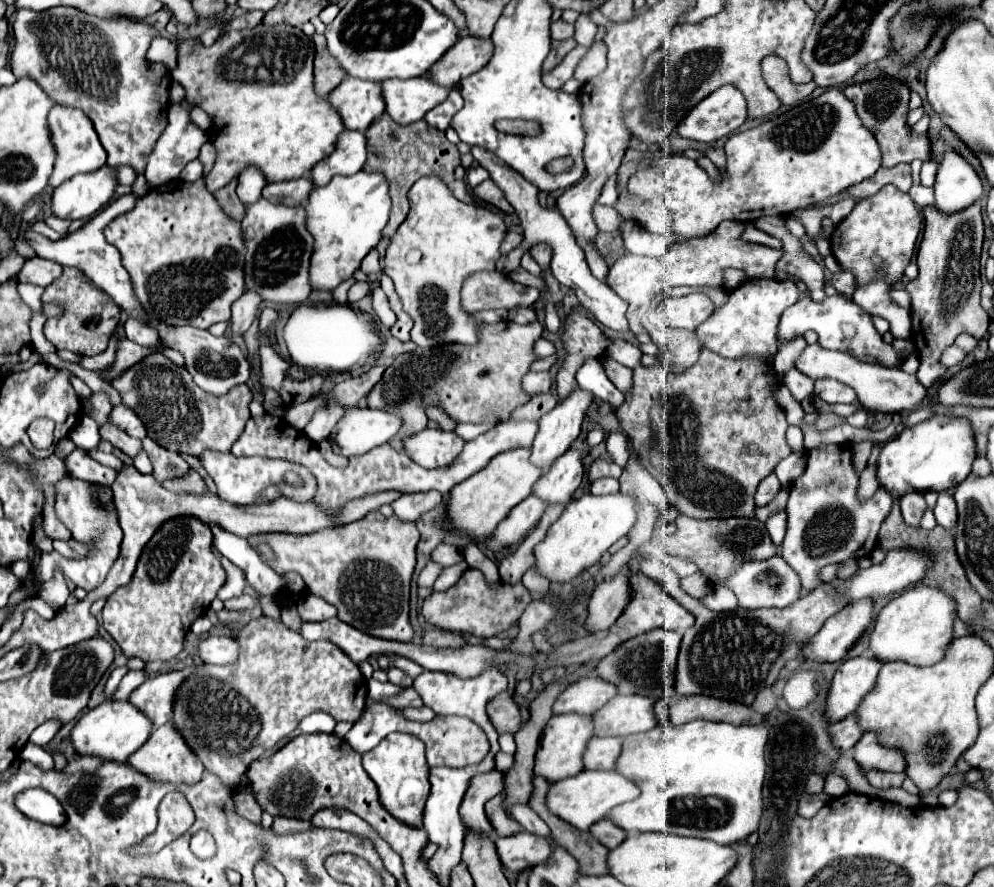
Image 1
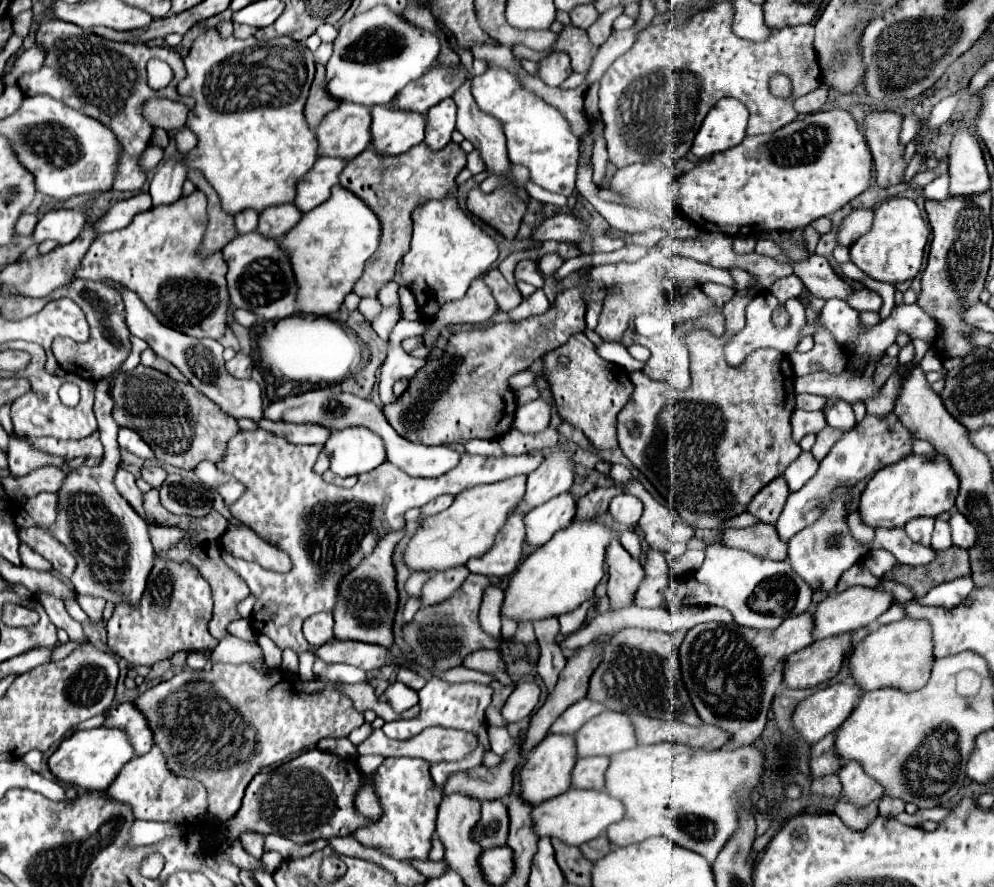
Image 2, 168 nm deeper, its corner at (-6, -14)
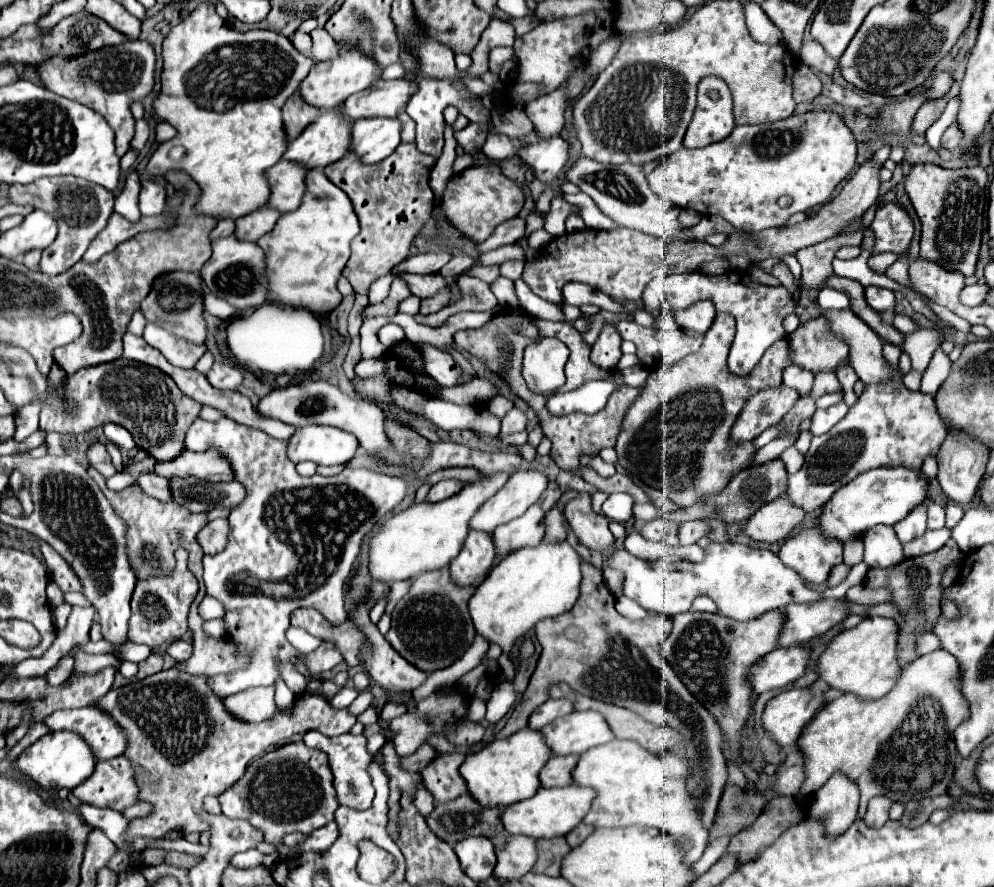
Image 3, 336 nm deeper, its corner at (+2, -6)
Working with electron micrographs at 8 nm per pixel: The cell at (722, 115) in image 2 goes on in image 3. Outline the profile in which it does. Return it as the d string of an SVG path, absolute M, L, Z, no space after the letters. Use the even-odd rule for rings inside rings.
M707 76L699 82L697 90L697 108L695 116L687 128L683 138L685 148L705 148L713 142L725 140L731 130L735 128L733 122L733 98L721 78ZM711 92L717 92L717 98L711 98Z

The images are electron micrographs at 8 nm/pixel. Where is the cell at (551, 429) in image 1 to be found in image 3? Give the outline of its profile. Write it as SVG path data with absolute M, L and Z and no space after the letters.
M539 470L513 472L507 484L495 496L491 496L471 518L471 528L493 532L497 526L521 516L529 506L537 504L547 486L549 478L545 472Z

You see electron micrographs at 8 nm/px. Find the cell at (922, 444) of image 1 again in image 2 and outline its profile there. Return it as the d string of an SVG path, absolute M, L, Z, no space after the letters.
M911 454L897 464L877 470L867 482L859 498L859 516L863 524L871 528L901 528L913 518L939 516L955 506L957 476L949 468L949 462L941 456L917 456Z

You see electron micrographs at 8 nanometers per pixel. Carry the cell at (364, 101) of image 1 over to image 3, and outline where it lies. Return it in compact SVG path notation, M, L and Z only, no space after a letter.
M339 108L323 110L293 142L283 158L301 162L307 168L325 168L349 152L351 122Z

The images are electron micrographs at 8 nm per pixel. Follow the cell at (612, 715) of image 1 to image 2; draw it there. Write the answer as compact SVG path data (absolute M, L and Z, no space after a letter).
M605 710L575 734L575 748L579 758L613 756L637 746L633 724L627 714Z

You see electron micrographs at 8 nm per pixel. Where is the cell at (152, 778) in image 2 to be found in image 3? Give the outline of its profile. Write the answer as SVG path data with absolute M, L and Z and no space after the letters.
M127 756L99 762L95 772L83 784L73 788L73 794L79 802L123 812L133 806L139 796L133 762Z

